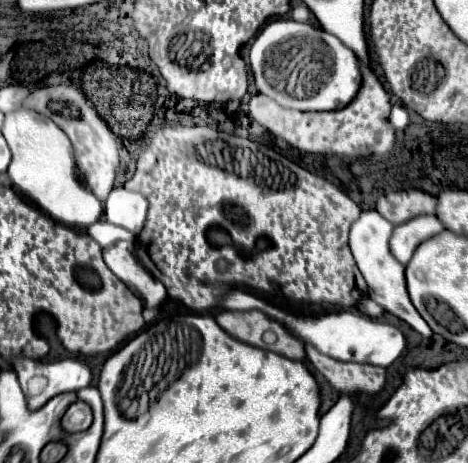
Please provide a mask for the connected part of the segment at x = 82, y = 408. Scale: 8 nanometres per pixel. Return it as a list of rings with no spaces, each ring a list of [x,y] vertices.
[[[84,401],[72,403],[62,417],[64,431],[86,431],[90,423],[92,423],[92,411]]]

